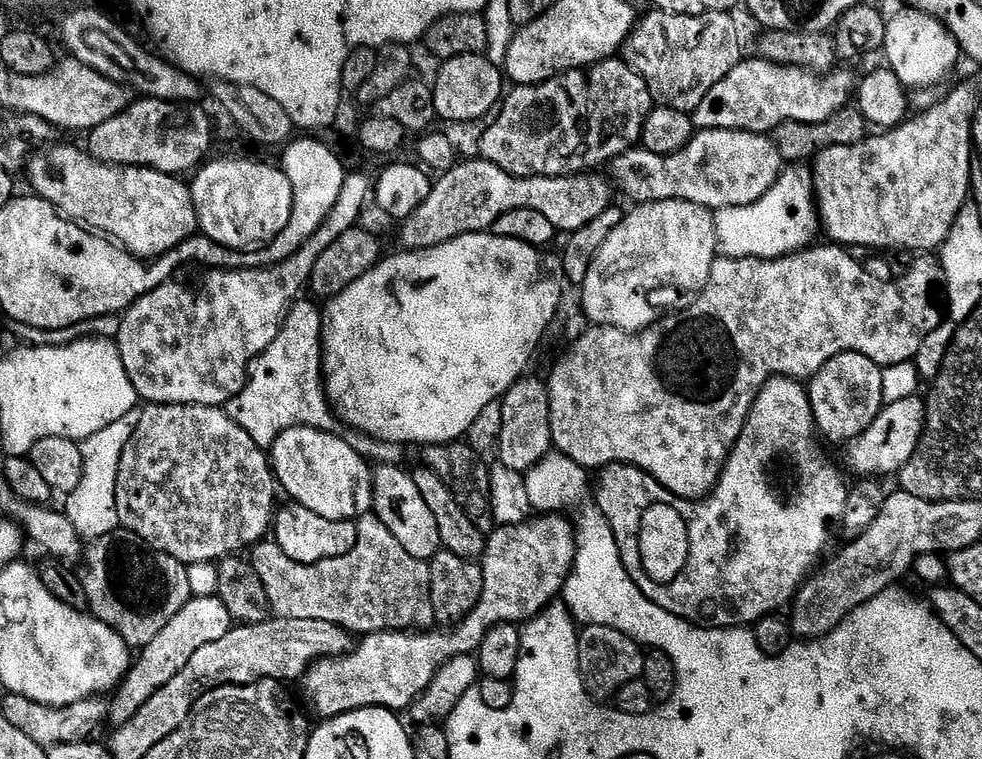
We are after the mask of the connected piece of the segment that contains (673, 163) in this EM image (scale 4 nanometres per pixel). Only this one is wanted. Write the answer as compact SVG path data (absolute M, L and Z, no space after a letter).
M732 129L697 131L688 145L665 155L674 182L674 200L700 204L709 210L745 208L758 202L782 175L782 161L767 135Z

